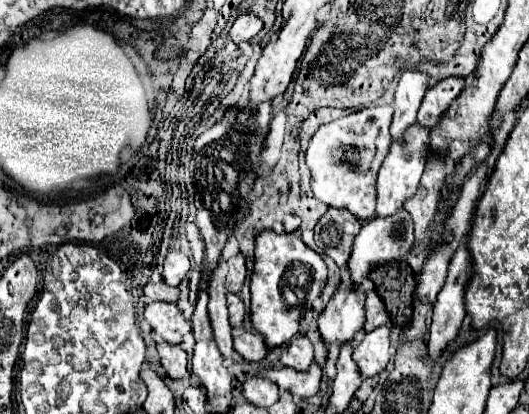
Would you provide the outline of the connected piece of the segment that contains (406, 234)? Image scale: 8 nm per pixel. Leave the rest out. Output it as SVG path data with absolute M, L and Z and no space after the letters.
M403 209L401 215L389 215L389 217L373 217L369 219L353 243L353 253L349 257L349 269L353 277L353 285L359 285L367 273L381 261L405 261L407 251L411 249L415 237L413 237L413 221L409 219L409 213Z

